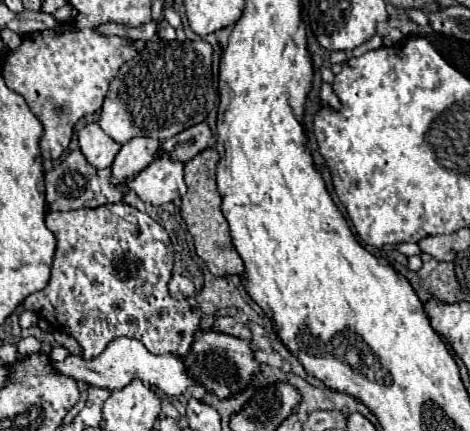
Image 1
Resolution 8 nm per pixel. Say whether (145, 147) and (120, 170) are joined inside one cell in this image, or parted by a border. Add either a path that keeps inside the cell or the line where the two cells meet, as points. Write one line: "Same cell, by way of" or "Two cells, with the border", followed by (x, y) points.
Same cell, by way of (138, 162)

